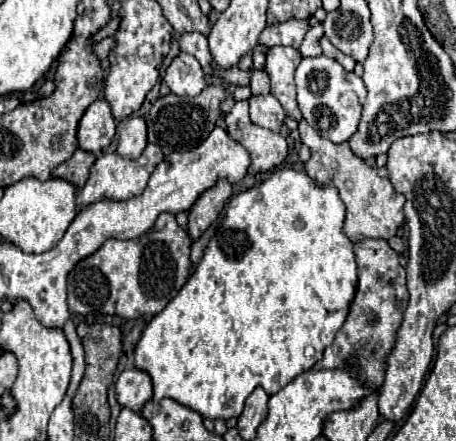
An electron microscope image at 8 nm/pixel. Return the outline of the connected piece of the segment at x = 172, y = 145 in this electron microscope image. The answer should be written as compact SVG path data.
M208 85L198 97L178 97L174 93L160 97L152 105L150 115L146 115L148 141L158 145L164 155L176 151L190 151L198 147L216 127L216 119L220 115L220 103L224 99L226 99L226 91L222 85Z

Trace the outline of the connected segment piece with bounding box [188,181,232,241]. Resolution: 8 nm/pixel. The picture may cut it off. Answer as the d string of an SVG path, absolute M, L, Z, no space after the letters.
M218 181L212 189L202 193L202 197L198 197L198 201L188 213L188 235L192 241L198 241L202 233L218 219L230 195L232 195L230 183Z

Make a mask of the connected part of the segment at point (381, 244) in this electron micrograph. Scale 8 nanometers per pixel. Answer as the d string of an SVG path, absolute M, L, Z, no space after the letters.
M366 239L354 243L356 263L358 263L358 291L350 305L346 323L336 333L334 343L324 351L322 361L314 369L332 369L342 367L350 355L360 357L360 379L370 387L380 387L386 371L386 353L390 353L396 337L396 329L402 321L406 309L408 291L406 291L406 271L398 261L398 253L384 239Z

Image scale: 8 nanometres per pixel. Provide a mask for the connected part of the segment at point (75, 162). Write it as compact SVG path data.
M78 149L68 161L60 163L56 169L54 169L54 177L60 177L60 179L66 179L70 183L74 183L78 189L84 187L86 179L88 179L88 173L90 173L90 167L94 165L96 161L96 155L94 153L88 153L84 149Z

